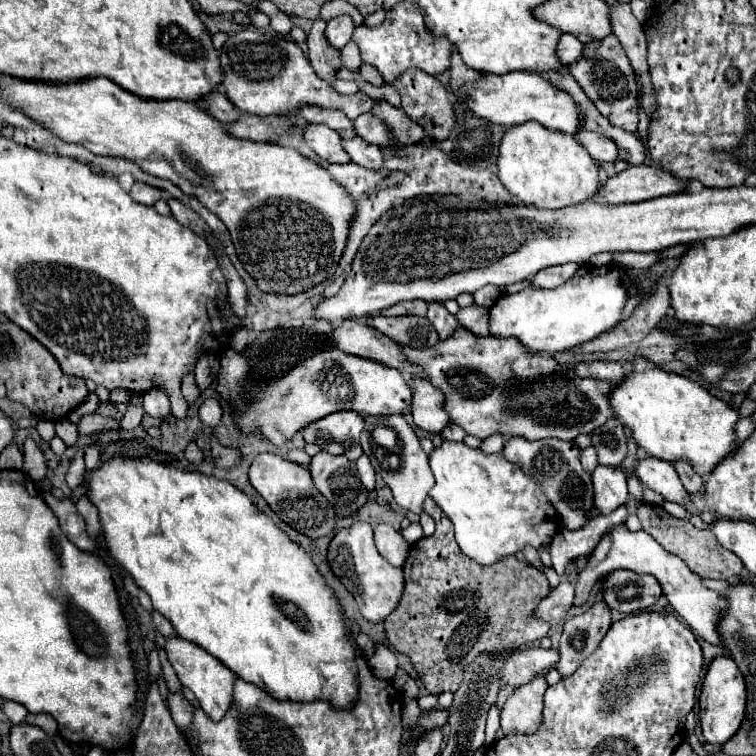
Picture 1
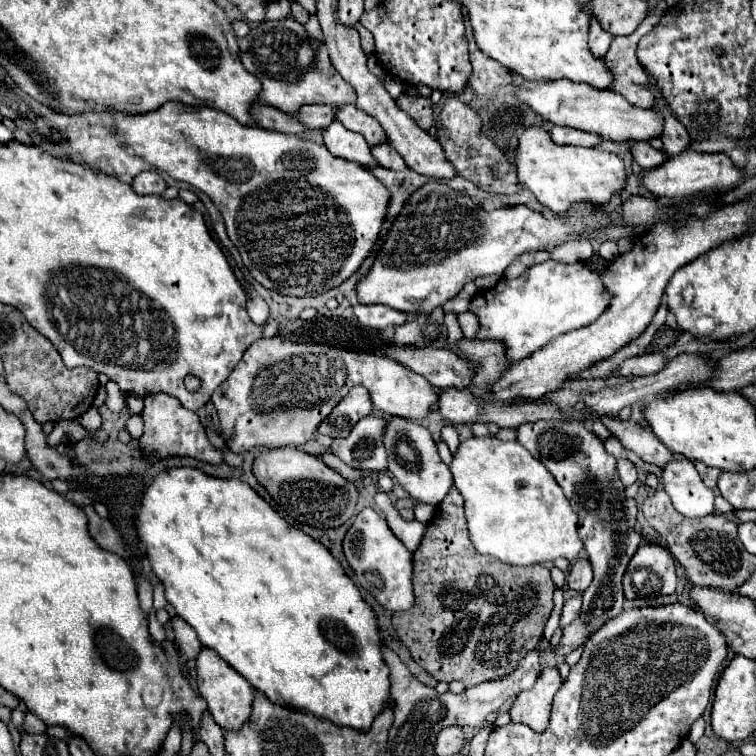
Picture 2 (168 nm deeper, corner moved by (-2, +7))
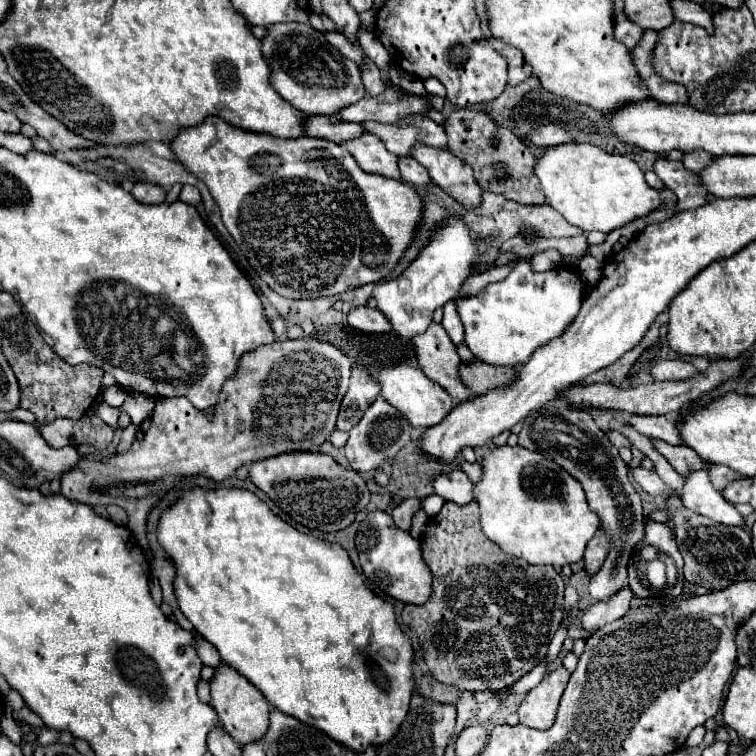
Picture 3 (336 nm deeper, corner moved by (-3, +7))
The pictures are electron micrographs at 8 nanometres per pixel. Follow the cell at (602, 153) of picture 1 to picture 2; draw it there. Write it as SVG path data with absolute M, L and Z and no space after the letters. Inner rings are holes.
M551 128L551 138L557 144L573 144L573 146L585 146L595 148L599 144L599 136L591 132L579 132L571 128Z

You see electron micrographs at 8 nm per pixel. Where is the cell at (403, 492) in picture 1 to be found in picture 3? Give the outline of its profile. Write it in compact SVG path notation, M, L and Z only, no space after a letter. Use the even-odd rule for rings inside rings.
M462 470L442 474L434 480L434 492L448 502L468 504L474 500L474 484Z

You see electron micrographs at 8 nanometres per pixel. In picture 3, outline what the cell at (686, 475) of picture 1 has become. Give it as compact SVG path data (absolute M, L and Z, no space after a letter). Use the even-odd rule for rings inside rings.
M712 464L710 470L708 470L708 474L710 474L710 480L712 480L712 484L714 484L714 488L716 488L718 492L722 492L730 482L742 478L742 476L740 476L738 472L734 472L732 468L720 466L720 464Z

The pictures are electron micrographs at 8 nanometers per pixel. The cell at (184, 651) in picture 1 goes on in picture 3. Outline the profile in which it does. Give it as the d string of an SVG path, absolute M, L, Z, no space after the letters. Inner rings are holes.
M220 666L216 668L216 676L210 682L212 688L212 708L216 710L216 714L220 716L220 722L224 726L224 730L242 746L260 740L266 732L268 732L268 714L272 710L272 706L268 704L268 700L262 696L262 692L250 684L242 674L238 674L234 668L230 666Z

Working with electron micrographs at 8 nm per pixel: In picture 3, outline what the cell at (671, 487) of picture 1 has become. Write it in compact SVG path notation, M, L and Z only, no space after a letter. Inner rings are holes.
M706 470L692 472L692 476L686 478L686 486L682 492L682 504L688 510L700 516L706 516L718 524L746 528L746 518L740 512L736 512L736 508L728 504L724 496L712 486Z

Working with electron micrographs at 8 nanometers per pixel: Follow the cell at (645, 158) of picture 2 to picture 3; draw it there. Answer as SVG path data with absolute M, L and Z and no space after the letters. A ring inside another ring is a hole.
M658 160L654 166L654 172L660 176L660 180L678 196L678 210L690 210L700 208L708 202L708 190L700 182L700 178L694 172L688 172L682 162L672 160Z

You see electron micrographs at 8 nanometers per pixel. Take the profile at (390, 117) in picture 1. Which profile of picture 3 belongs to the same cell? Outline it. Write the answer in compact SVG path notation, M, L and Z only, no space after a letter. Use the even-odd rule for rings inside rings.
M410 116L400 124L364 124L368 132L380 136L386 148L396 156L412 156L414 144L432 148L446 148L448 136L444 128L432 122L428 116Z

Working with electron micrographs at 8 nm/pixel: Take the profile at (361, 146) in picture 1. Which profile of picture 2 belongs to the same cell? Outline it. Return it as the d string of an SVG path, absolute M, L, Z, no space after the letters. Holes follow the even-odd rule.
M381 142L381 144L371 146L371 156L383 168L389 168L389 170L403 170L405 168L403 158L397 154L397 150L389 142Z

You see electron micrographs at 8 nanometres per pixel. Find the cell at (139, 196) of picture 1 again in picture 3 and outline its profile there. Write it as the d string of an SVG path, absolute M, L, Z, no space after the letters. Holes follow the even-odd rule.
M136 184L132 188L132 196L142 204L162 204L166 198L166 190L154 184Z

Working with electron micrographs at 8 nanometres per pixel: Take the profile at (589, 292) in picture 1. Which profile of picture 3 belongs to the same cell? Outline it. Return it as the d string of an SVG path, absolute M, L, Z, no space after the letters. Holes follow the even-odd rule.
M520 260L502 280L488 284L476 296L458 298L456 310L464 324L464 344L478 360L496 366L522 366L532 352L572 324L584 300L584 282L576 268L558 266L548 272L534 272L528 260Z

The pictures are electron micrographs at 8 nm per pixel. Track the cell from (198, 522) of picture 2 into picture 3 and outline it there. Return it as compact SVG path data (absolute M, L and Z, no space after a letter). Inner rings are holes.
M194 488L186 492L174 506L170 506L160 522L158 522L158 540L164 546L164 550L170 554L170 558L176 564L176 596L180 610L184 616L192 622L194 630L214 644L222 656L222 660L238 670L242 676L246 676L256 688L268 698L268 702L278 708L280 712L298 718L300 722L306 722L324 734L328 734L332 740L340 740L340 744L352 752L364 752L368 746L382 746L394 738L398 732L402 720L408 714L412 694L416 690L416 678L414 678L414 648L410 638L402 632L394 606L376 596L362 580L358 570L348 558L348 552L340 544L332 544L328 540L320 540L308 534L302 534L294 530L290 524L286 524L282 518L272 514L272 510L252 492L238 490L238 488L218 488L218 490L204 490Z

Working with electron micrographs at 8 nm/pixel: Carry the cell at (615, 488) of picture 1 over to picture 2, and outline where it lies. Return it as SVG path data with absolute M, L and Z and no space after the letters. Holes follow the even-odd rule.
M625 458L617 460L617 474L619 474L623 486L631 486L637 480L637 468Z

